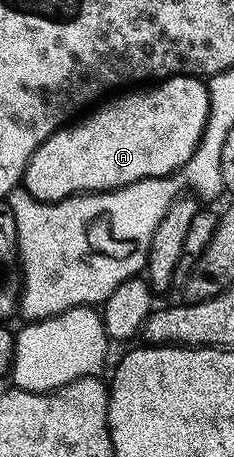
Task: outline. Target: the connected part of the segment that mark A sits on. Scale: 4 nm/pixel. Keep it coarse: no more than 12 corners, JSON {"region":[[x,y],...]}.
{"region":[[201,77],[119,92],[31,155],[37,201],[179,172]]}

